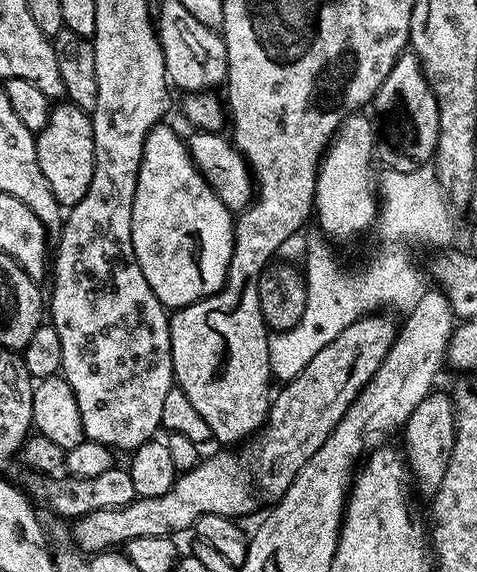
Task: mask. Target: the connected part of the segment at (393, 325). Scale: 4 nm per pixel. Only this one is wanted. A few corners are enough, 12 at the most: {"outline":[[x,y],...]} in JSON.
{"outline":[[360,316],[277,396],[264,427],[158,498],[70,528],[95,554],[202,514],[280,500],[396,341]]}

